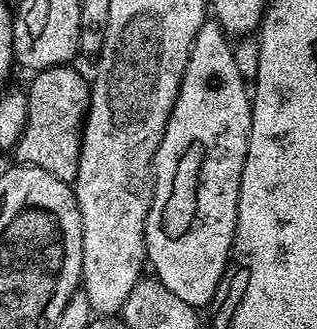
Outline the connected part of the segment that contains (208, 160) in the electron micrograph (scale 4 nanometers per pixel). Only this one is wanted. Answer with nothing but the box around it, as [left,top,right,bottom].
[145,19,252,310]

